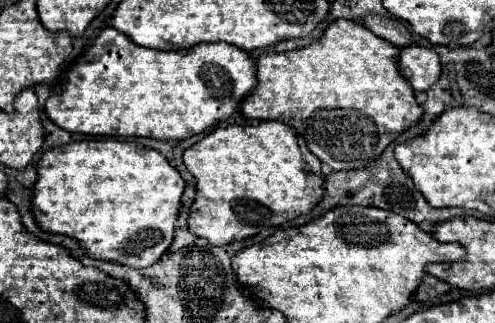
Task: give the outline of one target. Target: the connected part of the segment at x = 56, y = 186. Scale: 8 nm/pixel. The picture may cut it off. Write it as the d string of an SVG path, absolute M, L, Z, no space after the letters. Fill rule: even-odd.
M115 139L73 141L39 159L31 211L43 231L77 239L91 259L143 269L171 245L183 191L183 177L155 149Z

